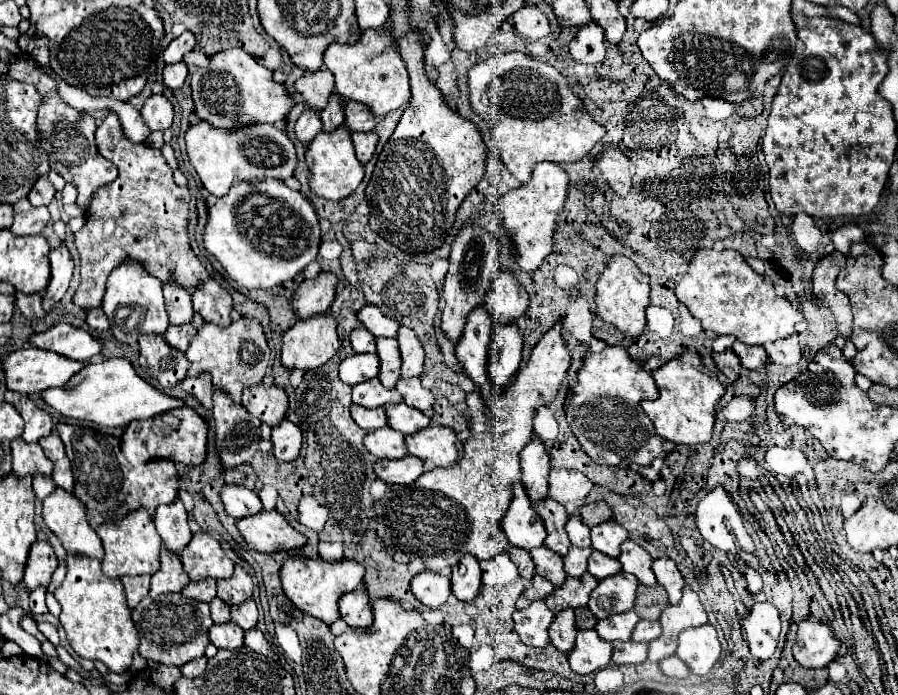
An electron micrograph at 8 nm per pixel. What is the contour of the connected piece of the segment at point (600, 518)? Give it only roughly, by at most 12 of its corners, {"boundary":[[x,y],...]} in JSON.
{"boundary":[[589,503],[579,507],[579,515],[587,527],[611,519],[611,507]]}

